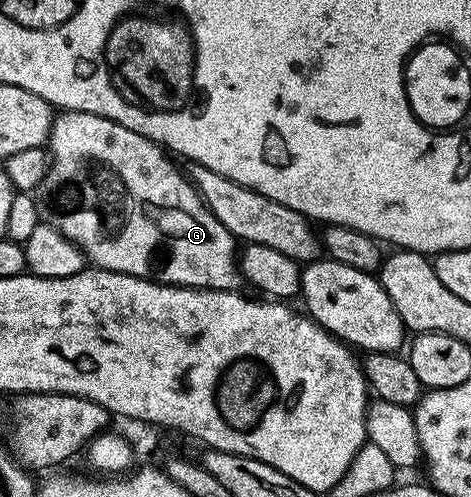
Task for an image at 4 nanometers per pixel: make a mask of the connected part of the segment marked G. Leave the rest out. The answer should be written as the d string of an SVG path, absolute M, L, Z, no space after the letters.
M60 110L54 116L49 136L49 166L47 176L41 184L41 191L47 194L45 203L45 219L69 241L76 243L83 250L86 262L94 265L100 271L116 271L133 277L151 279L154 283L168 283L174 287L204 287L210 291L233 291L241 283L241 272L237 258L237 240L235 236L217 221L217 217L205 205L199 191L192 185L186 174L179 172L176 160L164 148L152 139L141 137L141 133L133 133L133 129L125 129L125 125L117 125L117 121L109 121L100 115L85 113L84 111Z

